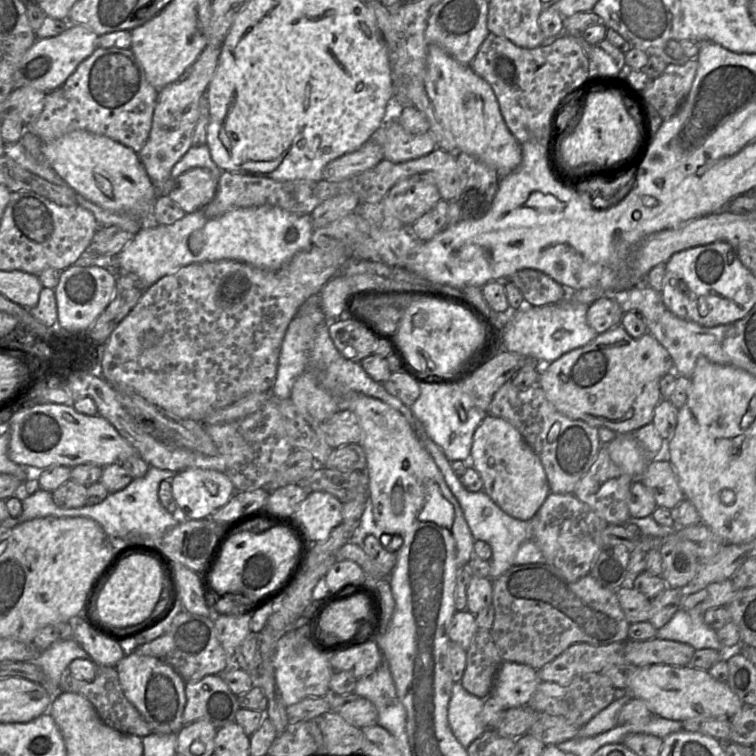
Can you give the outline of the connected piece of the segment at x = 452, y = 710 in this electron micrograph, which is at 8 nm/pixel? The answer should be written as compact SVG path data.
M461 682L453 684L448 704L448 722L454 736L466 749L487 729L481 719L483 704L484 699L467 692Z

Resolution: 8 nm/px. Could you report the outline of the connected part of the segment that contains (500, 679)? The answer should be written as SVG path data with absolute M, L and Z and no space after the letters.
M503 661L490 695L499 699L506 708L526 706L540 681L537 670L533 667Z

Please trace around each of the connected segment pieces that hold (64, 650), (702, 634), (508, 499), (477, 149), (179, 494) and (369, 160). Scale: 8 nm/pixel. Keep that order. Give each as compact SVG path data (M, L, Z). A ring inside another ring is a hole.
M73 639L54 642L37 656L35 663L45 674L41 685L48 692L52 702L62 693L59 688L60 680L67 672L69 664L77 658L90 659L90 656Z
M680 608L667 624L656 631L659 639L689 644L695 650L711 648L723 652L724 657L733 649L725 648L718 640L716 631L706 625L703 614Z
M490 414L484 418L474 432L471 457L483 480L483 491L513 518L531 520L551 492L539 456L519 430L503 418Z
M430 45L423 85L436 117L452 135L458 152L467 153L493 167L500 178L520 165L521 144L506 126L491 86L470 65L463 65L439 46Z
M189 468L170 481L180 517L190 520L209 518L236 492L232 481L216 470Z
M369 140L357 150L329 162L324 167L322 176L329 181L342 181L373 168L382 160L384 160L382 148Z

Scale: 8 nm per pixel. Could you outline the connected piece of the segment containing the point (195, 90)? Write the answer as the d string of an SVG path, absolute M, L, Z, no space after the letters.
M207 44L196 61L175 82L158 90L149 137L138 157L158 195L168 196L173 188L171 170L192 147L192 136L200 115L200 103L218 65L221 45Z

